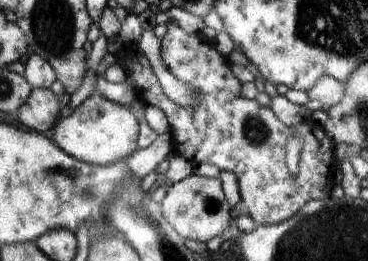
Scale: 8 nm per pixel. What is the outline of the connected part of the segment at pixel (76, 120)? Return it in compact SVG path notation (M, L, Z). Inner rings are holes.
M97 86L68 118L59 118L48 135L66 154L82 162L105 167L125 160L138 149L139 122L128 106L105 98Z

